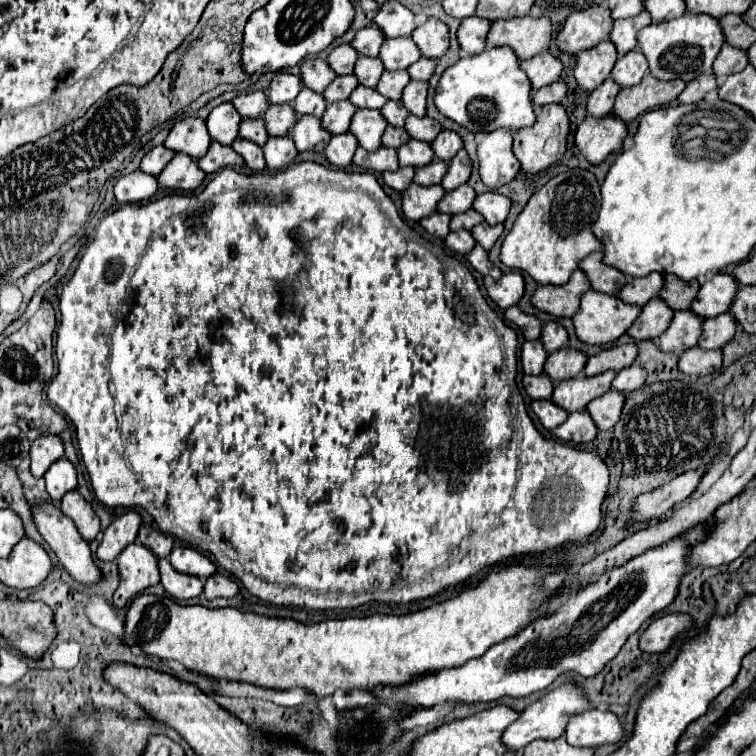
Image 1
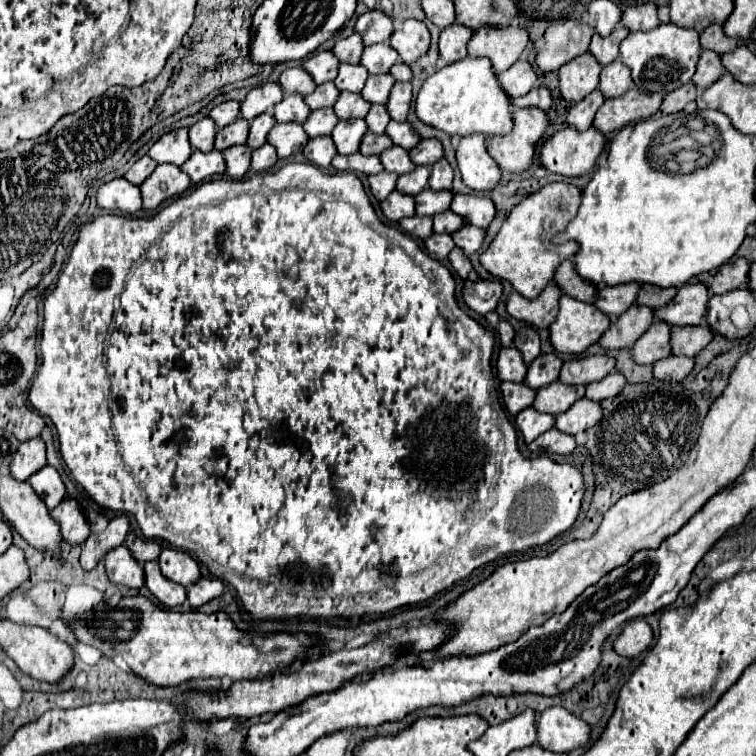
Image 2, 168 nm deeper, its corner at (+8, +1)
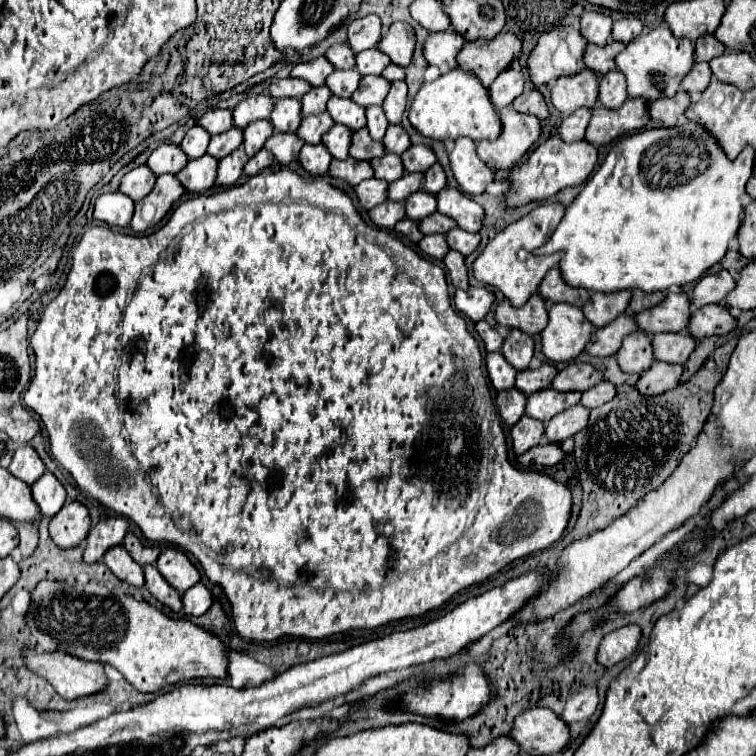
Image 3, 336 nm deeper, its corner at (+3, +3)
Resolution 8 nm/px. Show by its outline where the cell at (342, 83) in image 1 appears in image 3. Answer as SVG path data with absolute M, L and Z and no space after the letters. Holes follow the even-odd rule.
M327 85L321 87L313 87L309 93L303 95L301 103L303 103L303 115L317 115L323 113L327 107L327 101L331 97L331 89Z

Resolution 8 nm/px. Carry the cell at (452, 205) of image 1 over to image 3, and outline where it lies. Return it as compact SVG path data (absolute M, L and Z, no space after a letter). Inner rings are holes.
M415 191L411 197L405 199L405 209L407 209L407 217L413 221L421 221L429 215L433 215L437 211L437 199L433 193L425 193Z

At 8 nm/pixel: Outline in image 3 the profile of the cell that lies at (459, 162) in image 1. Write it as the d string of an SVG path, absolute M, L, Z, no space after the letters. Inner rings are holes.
M435 163L425 171L425 191L437 195L443 187L447 187L447 175L445 175L441 163Z

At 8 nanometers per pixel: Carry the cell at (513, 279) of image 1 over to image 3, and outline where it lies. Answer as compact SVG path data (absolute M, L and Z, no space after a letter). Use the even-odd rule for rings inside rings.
M469 287L455 291L455 305L471 321L481 321L495 303L495 295L489 287Z

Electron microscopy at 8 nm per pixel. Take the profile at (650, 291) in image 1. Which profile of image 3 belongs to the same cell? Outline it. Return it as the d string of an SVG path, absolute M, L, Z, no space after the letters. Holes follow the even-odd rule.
M631 291L591 293L591 299L587 301L587 305L583 305L583 313L595 327L603 327L621 313L625 313L629 301L631 301Z

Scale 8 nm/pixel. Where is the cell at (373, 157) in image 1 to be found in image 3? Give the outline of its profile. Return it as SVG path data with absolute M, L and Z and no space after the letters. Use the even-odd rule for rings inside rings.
M353 157L349 159L333 159L329 173L337 179L345 179L351 185L357 185L363 179L371 179L373 177L373 169L369 161L353 161Z

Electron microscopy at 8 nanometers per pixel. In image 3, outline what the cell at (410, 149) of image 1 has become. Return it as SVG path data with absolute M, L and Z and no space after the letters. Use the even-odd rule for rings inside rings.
M385 153L381 159L375 159L371 161L373 165L373 171L375 171L375 177L377 179L385 179L385 181L397 181L399 177L403 177L405 173L405 167L403 167L403 161L397 153Z

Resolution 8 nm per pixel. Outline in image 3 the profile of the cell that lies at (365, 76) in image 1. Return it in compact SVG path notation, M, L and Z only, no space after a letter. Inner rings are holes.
M337 69L327 77L327 87L337 97L351 97L353 91L359 87L361 73L357 69Z

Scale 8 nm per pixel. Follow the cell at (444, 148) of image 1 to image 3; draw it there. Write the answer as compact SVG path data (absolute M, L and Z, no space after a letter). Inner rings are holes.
M411 145L411 147L407 149L407 153L401 155L401 159L403 159L405 171L411 171L411 173L413 173L413 171L425 173L425 171L437 161L433 149L427 147L427 145Z

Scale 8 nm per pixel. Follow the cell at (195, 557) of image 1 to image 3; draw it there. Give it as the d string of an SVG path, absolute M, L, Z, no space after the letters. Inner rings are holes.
M171 547L161 551L157 559L157 569L169 581L169 585L173 585L179 593L185 593L191 585L195 585L201 579L199 571L189 561L189 557L183 551Z

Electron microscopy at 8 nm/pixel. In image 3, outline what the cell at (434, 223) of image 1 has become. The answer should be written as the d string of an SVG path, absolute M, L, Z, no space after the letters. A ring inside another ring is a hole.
M401 219L397 225L395 225L395 231L401 233L403 237L411 239L413 243L419 243L423 239L423 233L419 229L419 223L417 221L411 221L411 219Z

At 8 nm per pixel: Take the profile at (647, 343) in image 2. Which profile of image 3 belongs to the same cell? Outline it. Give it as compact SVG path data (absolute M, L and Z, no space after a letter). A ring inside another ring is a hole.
M635 331L623 341L621 349L617 351L617 361L625 373L643 373L653 365L655 355L651 337L653 335L645 331Z

